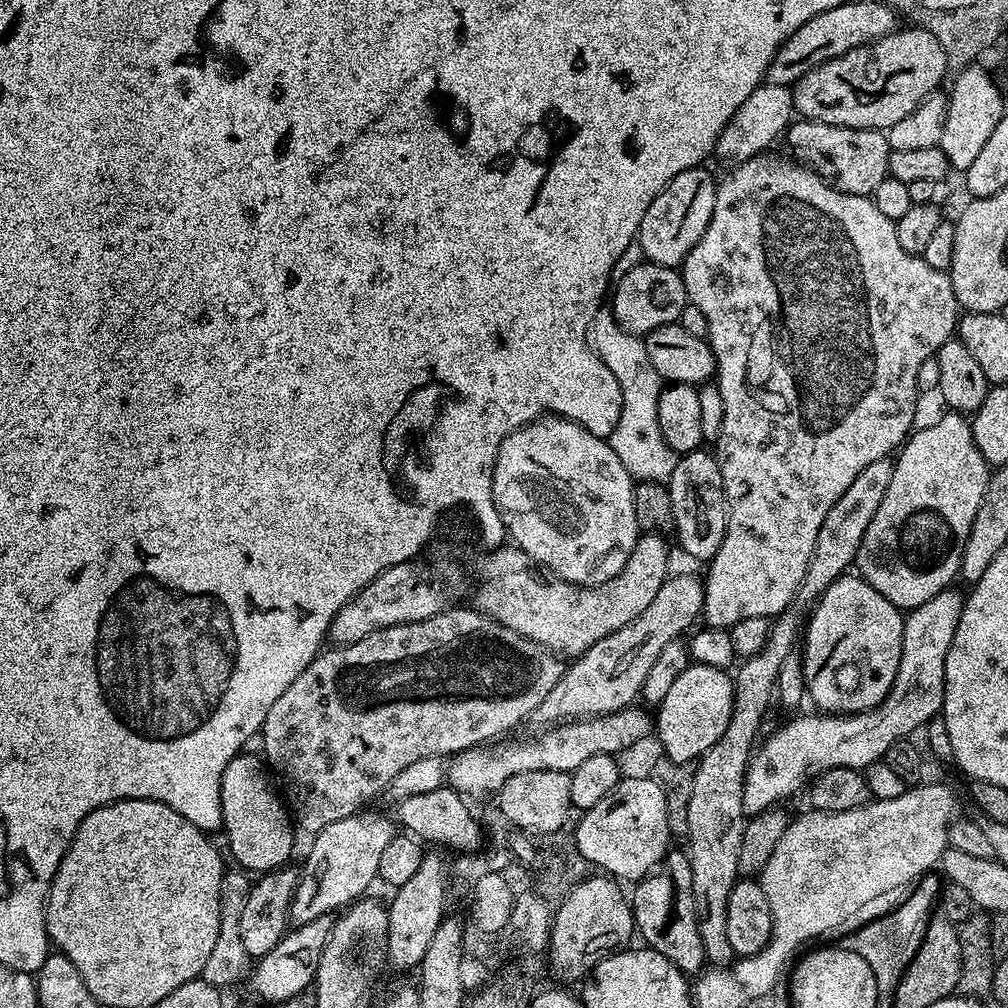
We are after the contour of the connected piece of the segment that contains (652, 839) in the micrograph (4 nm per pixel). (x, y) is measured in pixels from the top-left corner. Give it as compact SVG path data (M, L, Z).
M647 775L621 779L606 798L581 815L584 817L576 828L576 848L582 859L596 867L593 869L617 881L643 880L649 872L656 871L670 851L667 812L666 794L656 779Z

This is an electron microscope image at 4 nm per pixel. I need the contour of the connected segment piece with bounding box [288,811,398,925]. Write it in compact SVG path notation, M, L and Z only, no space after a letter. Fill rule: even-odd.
M367 812L330 822L330 826L311 837L312 845L308 848L304 869L299 869L294 898L288 911L289 921L293 925L305 924L319 916L337 913L361 899L367 893L364 891L372 883L377 883L382 850L386 850L386 845L397 835L398 828L386 817Z

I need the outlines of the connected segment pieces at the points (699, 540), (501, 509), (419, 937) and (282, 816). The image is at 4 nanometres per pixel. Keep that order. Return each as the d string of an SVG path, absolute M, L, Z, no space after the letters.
M711 451L685 452L677 459L674 474L666 482L672 507L672 524L680 539L680 548L688 556L707 562L722 546L728 525L728 504L724 500L720 461Z
M545 414L538 420L531 420L526 426L522 426L517 432L504 439L502 446L498 448L498 458L494 462L492 497L511 543L521 548L532 559L533 564L547 570L559 580L565 580L582 588L594 588L608 580L613 580L626 566L636 545L636 537L641 535L634 514L634 481L626 470L626 466L618 462L618 454L614 454L614 450L605 437L590 434L590 430L586 430L580 424L575 424L572 420L567 420L564 416Z
M432 854L425 855L422 866L411 876L401 888L395 889L391 894L392 904L387 905L388 910L388 954L389 965L396 968L415 969L420 963L422 954L426 954L426 946L430 946L434 939L434 930L445 920L444 887L448 884L448 868Z
M259 755L256 756L236 756L222 774L222 832L228 835L228 848L233 858L240 863L237 865L249 873L263 874L283 868L291 861L288 859L292 856L294 820L270 779L265 761Z

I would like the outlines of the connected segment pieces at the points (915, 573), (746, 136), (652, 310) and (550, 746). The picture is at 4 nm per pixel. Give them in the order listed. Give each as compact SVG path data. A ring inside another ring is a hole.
M945 411L945 416L937 418L925 428L917 427L899 449L892 465L890 486L878 506L878 514L866 526L862 546L858 546L855 571L882 598L901 610L911 610L930 602L934 594L949 587L960 575L962 550L966 550L966 538L974 526L978 506L988 489L990 465L984 461L974 442L972 425L959 412Z
M760 84L742 106L726 122L722 134L716 139L715 159L720 159L727 166L735 166L750 158L767 153L776 139L787 133L788 125L793 123L792 88L783 84Z
M642 262L615 281L610 292L610 311L616 324L630 334L644 338L660 326L675 324L689 304L683 275L675 268Z
M629 706L612 712L609 716L593 716L582 720L574 720L549 727L541 736L533 740L516 740L513 744L496 746L477 746L458 752L451 757L446 768L446 780L455 791L465 798L472 796L495 797L502 786L512 776L534 770L558 770L571 774L575 768L582 766L586 758L594 758L594 754L621 754L627 748L644 740L654 728L651 715L643 712L643 707Z

